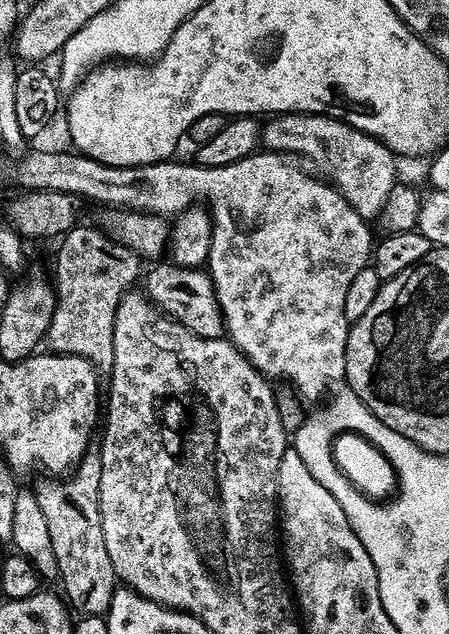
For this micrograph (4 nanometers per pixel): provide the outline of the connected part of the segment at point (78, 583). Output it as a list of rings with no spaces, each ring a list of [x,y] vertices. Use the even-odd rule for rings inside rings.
[[[89,451],[71,475],[63,479],[44,479],[48,481],[34,489],[38,507],[42,507],[50,530],[54,559],[58,559],[58,581],[59,584],[64,584],[63,596],[75,612],[77,609],[77,614],[85,617],[107,614],[110,599],[118,588],[118,578],[110,563],[110,555],[106,555],[106,539],[102,539],[101,479],[102,463],[99,452]]]

